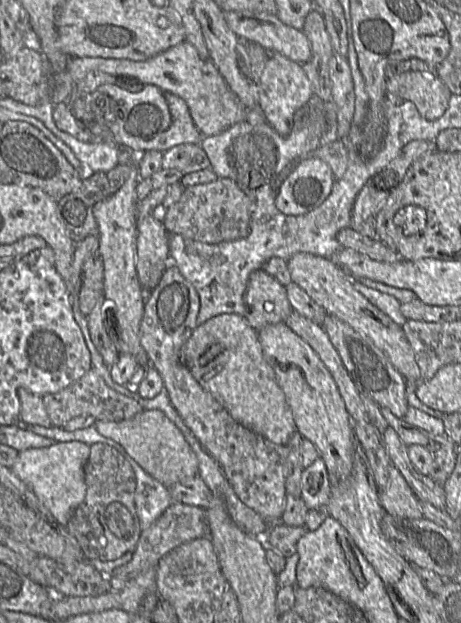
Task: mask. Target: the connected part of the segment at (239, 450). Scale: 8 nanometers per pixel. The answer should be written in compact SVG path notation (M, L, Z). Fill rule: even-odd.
M170 263L164 271L159 284L151 292L147 292L140 325L140 342L150 359L151 365L160 373L164 382L164 390L184 424L191 430L205 451L217 462L237 497L258 513L270 527L281 521L285 509L287 493L284 465L287 457L287 447L286 445L275 444L235 421L226 408L212 394L201 387L183 363L181 350L198 326L199 309L200 298L197 291L183 277L178 267Z

